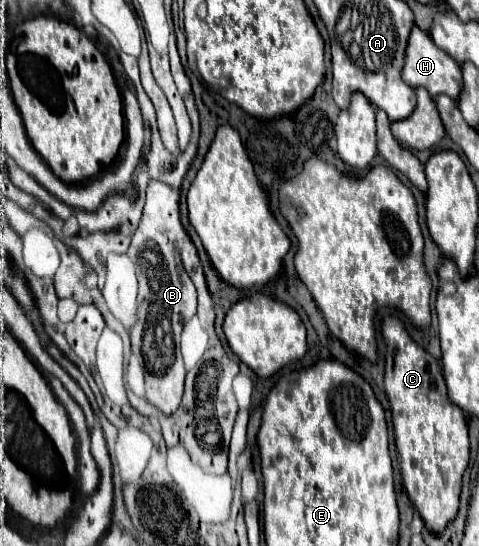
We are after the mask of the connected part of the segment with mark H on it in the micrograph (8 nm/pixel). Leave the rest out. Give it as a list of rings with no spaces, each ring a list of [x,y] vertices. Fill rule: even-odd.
[[[413,27],[409,45],[407,45],[407,55],[405,55],[405,67],[403,67],[403,81],[409,87],[425,87],[431,97],[437,97],[441,93],[449,95],[451,99],[459,99],[461,89],[463,89],[463,75],[461,75],[461,65],[457,65],[455,59],[451,59],[445,51],[441,51],[433,39],[429,39],[429,33],[423,33],[419,27]]]

